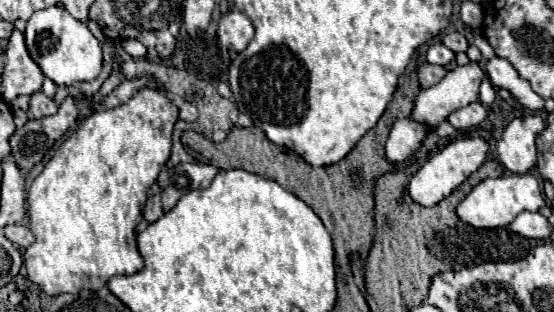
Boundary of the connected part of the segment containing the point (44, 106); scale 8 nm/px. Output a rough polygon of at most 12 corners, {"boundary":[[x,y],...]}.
{"boundary":[[44,92],[30,96],[32,118],[52,116],[58,106]]}

